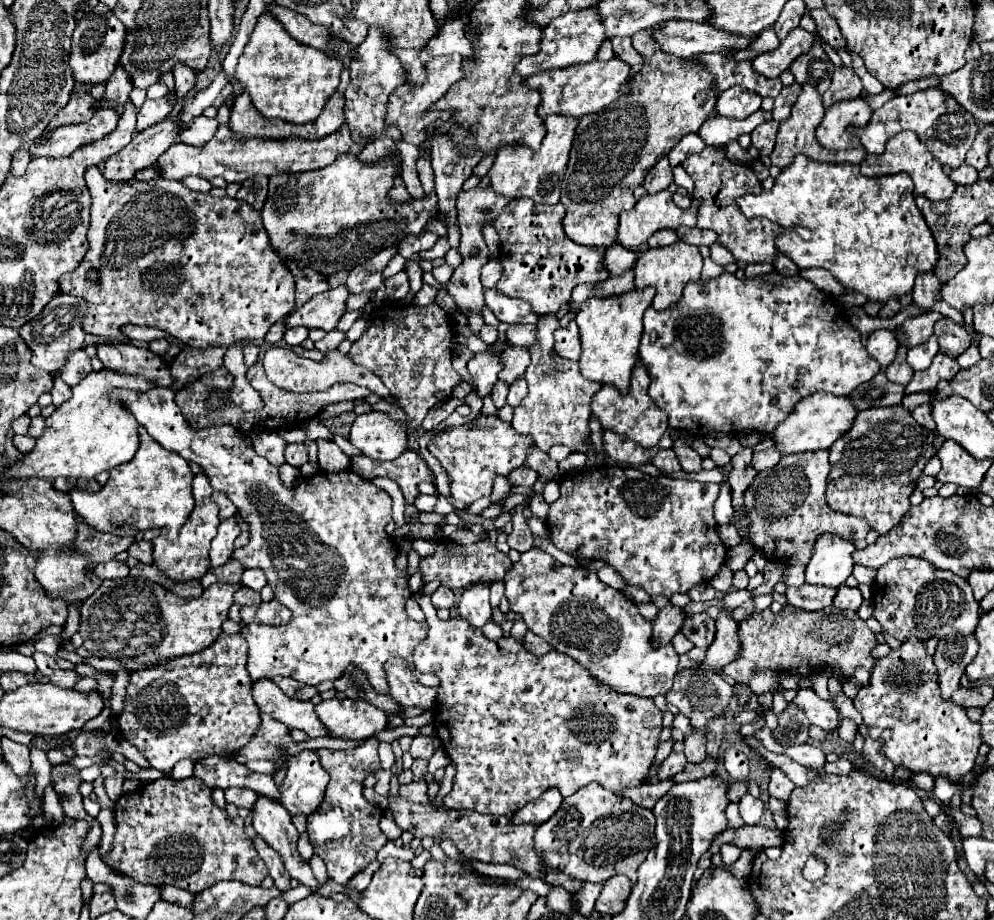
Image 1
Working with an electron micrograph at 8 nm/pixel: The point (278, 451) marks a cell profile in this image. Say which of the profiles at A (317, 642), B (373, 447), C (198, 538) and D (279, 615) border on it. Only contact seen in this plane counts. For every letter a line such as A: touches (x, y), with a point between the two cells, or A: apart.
A: touches (263, 457)
B: apart
C: apart
D: apart

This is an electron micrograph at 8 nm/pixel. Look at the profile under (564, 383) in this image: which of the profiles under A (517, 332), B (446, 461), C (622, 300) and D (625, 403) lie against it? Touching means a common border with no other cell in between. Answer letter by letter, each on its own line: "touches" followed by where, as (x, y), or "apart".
A: touches (535, 337)
B: touches (522, 433)
C: touches (585, 377)
D: touches (593, 397)

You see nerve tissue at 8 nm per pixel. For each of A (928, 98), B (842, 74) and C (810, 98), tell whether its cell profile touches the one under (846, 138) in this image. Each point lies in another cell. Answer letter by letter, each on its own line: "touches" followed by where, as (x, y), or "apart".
A: touches (866, 124)
B: touches (842, 100)
C: touches (816, 136)

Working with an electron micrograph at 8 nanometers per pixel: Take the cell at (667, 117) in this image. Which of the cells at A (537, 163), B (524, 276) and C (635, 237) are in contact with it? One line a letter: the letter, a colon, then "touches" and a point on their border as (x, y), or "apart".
A: touches (567, 161)
B: touches (569, 237)
C: touches (619, 219)

